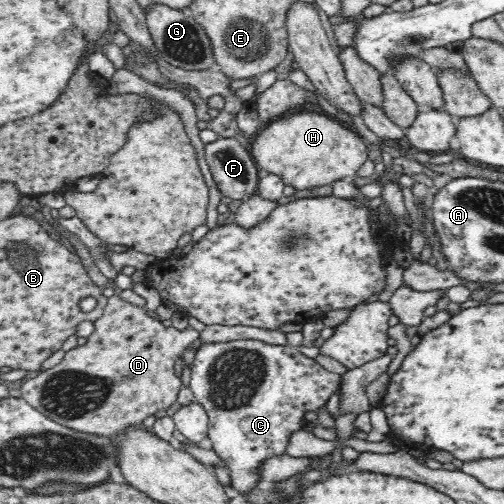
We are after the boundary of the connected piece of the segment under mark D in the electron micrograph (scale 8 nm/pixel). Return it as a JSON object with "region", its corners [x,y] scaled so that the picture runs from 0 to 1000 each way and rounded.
{"region":[[[224,585],[212,591],[212,601],[198,631],[179,639],[187,657],[173,667],[165,685],[151,685],[129,698],[117,720],[105,728],[79,736],[75,744],[44,760],[40,766],[42,788],[67,812],[95,827],[99,833],[119,839],[143,853],[171,861],[226,867],[238,861],[250,845],[280,841],[282,833],[310,813],[329,813],[343,798],[349,798],[353,774],[363,762],[349,744],[349,714],[379,687],[385,675],[397,675],[397,683],[456,679],[472,673],[500,673],[530,679],[532,683],[567,683],[560,657],[516,653],[500,647],[409,647],[401,659],[383,653],[351,655],[345,649],[321,645],[321,637],[296,627],[288,609],[276,609],[242,597],[238,589]]]}

